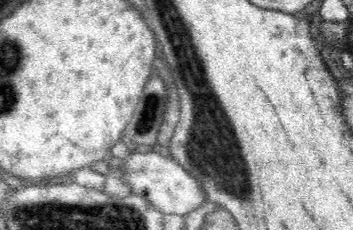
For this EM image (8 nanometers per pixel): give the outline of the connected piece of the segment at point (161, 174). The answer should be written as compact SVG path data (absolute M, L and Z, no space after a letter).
M158 149L148 153L132 152L125 159L124 182L130 185L132 194L145 197L151 206L163 214L189 214L205 204L205 189L201 181L185 171L173 157Z

